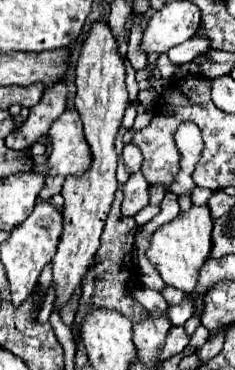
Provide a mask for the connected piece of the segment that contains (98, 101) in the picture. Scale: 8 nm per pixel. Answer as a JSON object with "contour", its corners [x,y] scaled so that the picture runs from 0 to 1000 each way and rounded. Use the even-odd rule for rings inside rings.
{"contour":[[[400,62],[349,122],[323,176],[323,300],[340,305],[340,322],[357,332],[357,370],[383,392],[391,446],[374,468],[349,468],[340,478],[289,478],[264,505],[264,532],[281,543],[264,559],[272,619],[255,635],[247,678],[221,700],[247,830],[298,808],[323,776],[349,770],[349,749],[400,711],[409,673],[426,668],[443,597],[460,586],[485,522],[502,511],[485,376],[545,284],[528,214],[536,214],[536,186],[502,149],[502,116],[460,62]]]}

